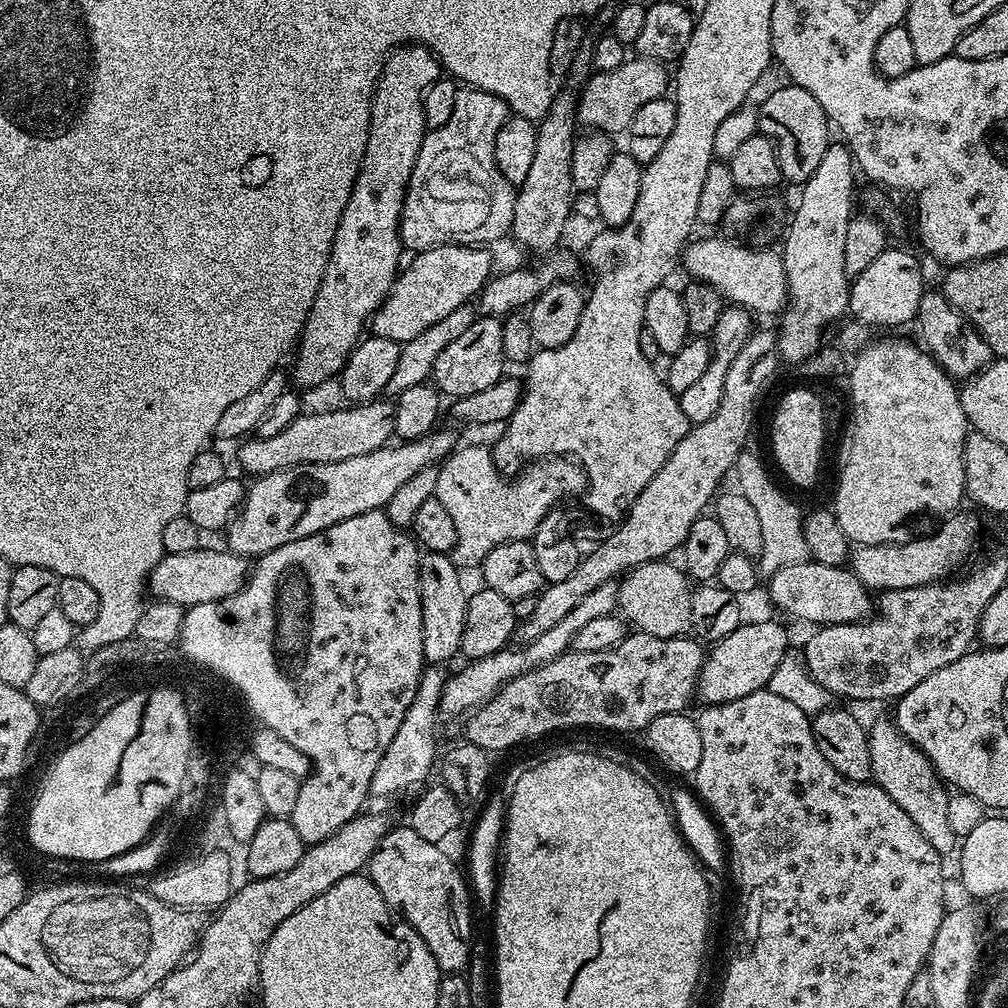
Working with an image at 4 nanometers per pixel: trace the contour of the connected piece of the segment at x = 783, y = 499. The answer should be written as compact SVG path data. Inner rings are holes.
M751 450L740 452L734 465L735 476L738 491L758 511L758 522L762 525L762 554L758 557L761 575L771 578L786 565L805 563L809 555L804 536L803 510L776 484L769 470Z

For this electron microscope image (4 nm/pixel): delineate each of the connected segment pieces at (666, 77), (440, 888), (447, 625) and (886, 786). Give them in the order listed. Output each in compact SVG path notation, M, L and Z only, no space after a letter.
M629 58L618 70L605 72L593 71L582 84L578 92L576 115L585 129L600 133L623 133L630 126L634 114L646 106L646 102L654 102L658 98L668 96L670 92L670 72L659 60L647 58Z
M396 826L389 827L386 835L380 839L380 846L377 848L375 854L371 860L368 861L366 869L366 875L368 879L372 880L376 884L376 889L382 894L382 898L388 903L389 908L395 910L403 919L408 921L408 925L420 935L422 942L426 942L426 946L430 950L430 954L434 954L434 958L438 962L441 973L444 974L460 974L467 969L469 960L474 951L474 945L472 945L472 908L474 909L473 901L470 899L470 888L466 883L466 876L463 871L461 873L456 869L456 864L450 857L444 853L445 849L439 844L434 842L426 842L426 838L422 838L418 834L414 834L414 830L410 826L404 826L404 828L396 828Z
M424 552L420 557L420 593L422 594L422 650L424 659L429 665L444 666L447 660L461 655L463 627L466 626L466 606L469 593L464 592L460 581L461 569L456 567L451 555L442 552Z
M882 720L871 725L869 740L873 781L910 815L911 821L922 830L923 836L942 858L948 858L951 853L953 855L958 848L958 838L950 829L950 794L928 756L901 735L891 721Z

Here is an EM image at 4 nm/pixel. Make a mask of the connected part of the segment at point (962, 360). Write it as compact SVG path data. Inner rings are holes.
M925 291L920 303L919 324L920 332L924 335L923 347L930 353L932 359L957 381L963 382L976 376L992 363L994 353L990 345L984 341L983 334L948 302L943 291Z

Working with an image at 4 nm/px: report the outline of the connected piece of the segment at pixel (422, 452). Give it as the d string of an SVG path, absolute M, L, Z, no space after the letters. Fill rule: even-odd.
M434 430L420 440L396 442L370 454L358 454L358 458L342 458L342 462L325 464L299 464L253 479L252 488L250 484L242 507L232 517L226 529L227 551L235 552L236 555L245 558L259 558L278 546L286 546L286 542L298 542L298 538L306 538L338 522L346 522L346 518L354 518L354 514L366 514L383 509L384 505L390 502L390 494L395 494L406 481L414 478L418 470L439 465L452 455L454 451L452 436L448 432L440 431Z

